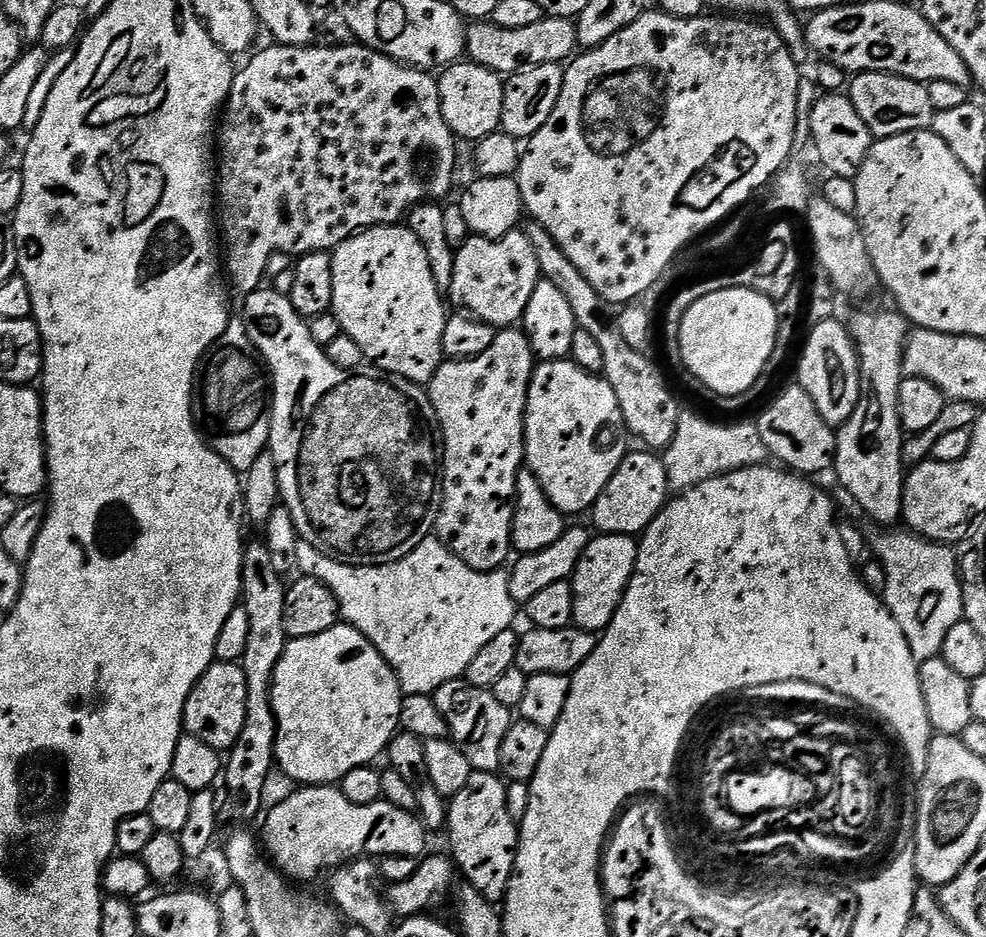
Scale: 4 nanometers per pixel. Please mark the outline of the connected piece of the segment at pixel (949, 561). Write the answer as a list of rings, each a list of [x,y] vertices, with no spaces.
[[[884,530],[881,536],[871,537],[870,544],[874,549],[875,559],[886,570],[886,590],[882,599],[892,611],[892,617],[902,626],[902,634],[906,634],[906,642],[912,651],[912,657],[918,662],[937,659],[943,653],[946,634],[955,624],[965,619],[963,608],[963,590],[960,570],[957,567],[957,553],[951,547],[939,542],[925,540],[911,531]]]

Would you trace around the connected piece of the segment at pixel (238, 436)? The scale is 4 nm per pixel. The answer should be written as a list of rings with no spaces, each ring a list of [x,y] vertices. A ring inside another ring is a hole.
[[[229,319],[222,338],[213,344],[207,356],[200,361],[196,369],[196,385],[192,387],[192,415],[196,417],[196,427],[200,429],[205,444],[220,455],[237,474],[246,474],[254,462],[268,448],[268,439],[272,429],[270,411],[270,372],[260,351],[248,333],[248,325],[243,319]]]

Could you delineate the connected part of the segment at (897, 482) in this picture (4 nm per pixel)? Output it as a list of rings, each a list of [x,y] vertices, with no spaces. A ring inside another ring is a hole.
[[[899,311],[868,312],[850,323],[850,335],[860,357],[860,405],[836,432],[834,473],[856,504],[880,526],[896,526],[904,514],[906,433],[900,427],[900,383],[904,375],[904,345],[908,342],[909,321]]]

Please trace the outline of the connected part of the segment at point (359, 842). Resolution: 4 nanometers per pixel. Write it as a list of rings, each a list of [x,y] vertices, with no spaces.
[[[300,786],[295,790],[297,792],[292,792],[285,798],[285,800],[278,801],[272,809],[269,807],[267,809],[267,812],[269,811],[268,817],[266,817],[267,812],[263,817],[263,820],[265,819],[264,838],[262,834],[263,847],[266,849],[267,855],[270,857],[272,864],[274,864],[289,881],[316,880],[320,875],[323,877],[329,870],[335,870],[341,867],[345,862],[351,862],[361,858],[383,858],[386,856],[414,856],[420,858],[425,855],[426,849],[424,849],[424,836],[426,837],[426,829],[424,827],[423,820],[420,819],[416,812],[407,812],[406,810],[402,810],[398,806],[388,803],[388,801],[383,798],[375,800],[372,804],[355,804],[354,802],[350,802],[350,798],[346,798],[344,793],[336,786]]]

